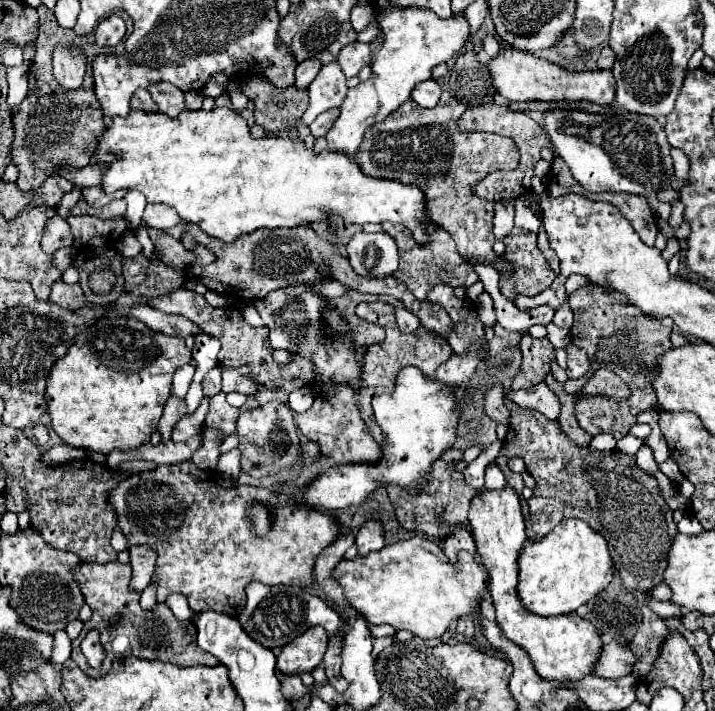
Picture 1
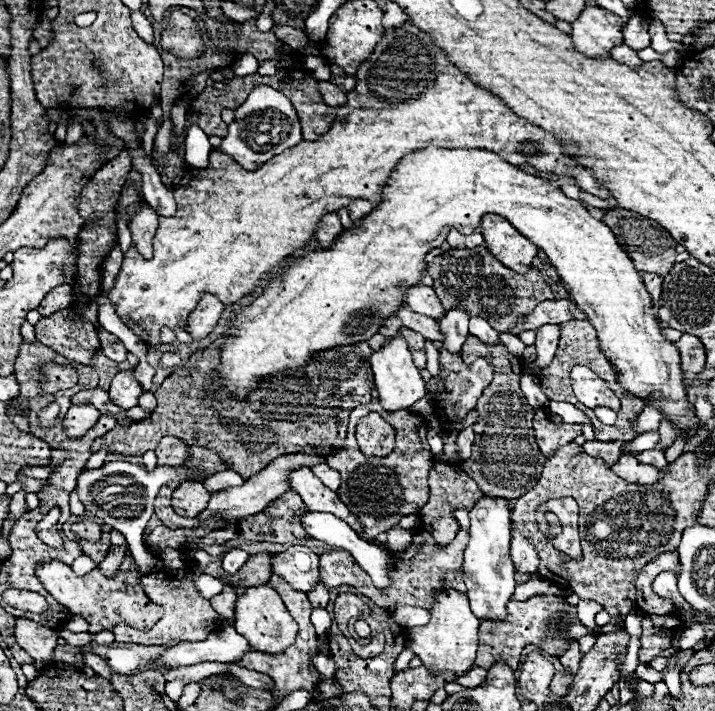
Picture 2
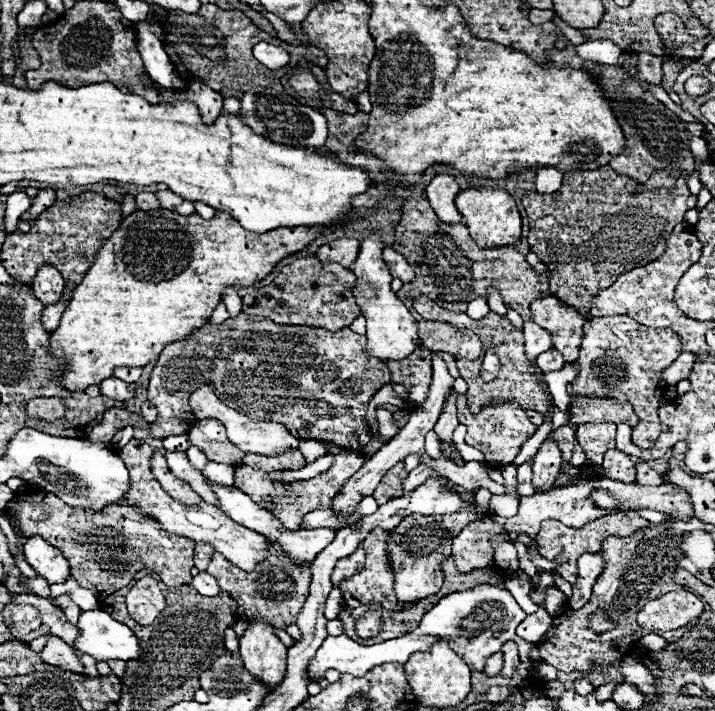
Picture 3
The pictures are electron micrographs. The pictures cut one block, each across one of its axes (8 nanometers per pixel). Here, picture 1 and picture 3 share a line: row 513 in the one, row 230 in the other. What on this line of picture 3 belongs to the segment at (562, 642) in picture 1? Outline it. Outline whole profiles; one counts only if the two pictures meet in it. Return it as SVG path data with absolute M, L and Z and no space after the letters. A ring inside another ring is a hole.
M472 186L468 190L462 190L456 196L456 208L464 216L464 224L468 226L470 236L478 242L478 246L482 246L482 248L514 246L520 240L520 232L522 232L520 212L516 208L514 198L506 190Z

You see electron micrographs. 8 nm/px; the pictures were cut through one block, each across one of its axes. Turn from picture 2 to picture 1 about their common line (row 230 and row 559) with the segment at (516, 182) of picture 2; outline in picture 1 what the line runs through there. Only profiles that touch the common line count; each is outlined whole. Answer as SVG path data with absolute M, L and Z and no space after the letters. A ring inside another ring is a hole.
M570 518L562 520L540 542L528 542L518 560L520 582L518 594L522 604L540 616L570 614L578 606L592 600L612 582L612 556L606 540L586 522ZM422 536L388 544L378 552L340 560L332 578L342 586L350 606L370 624L390 624L420 638L440 638L448 626L474 612L490 582L486 568L462 552L458 566L448 566L444 550Z

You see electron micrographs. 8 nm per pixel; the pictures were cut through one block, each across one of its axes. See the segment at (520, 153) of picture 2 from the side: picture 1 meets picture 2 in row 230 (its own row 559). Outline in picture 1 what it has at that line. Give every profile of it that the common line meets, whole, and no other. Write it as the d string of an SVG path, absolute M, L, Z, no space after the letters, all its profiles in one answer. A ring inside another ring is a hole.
M190 460L170 466L156 466L154 470L128 476L110 492L110 504L116 512L118 528L126 536L128 546L148 546L158 554L156 572L152 576L152 582L158 586L158 602L166 602L172 592L182 592L188 598L188 606L196 614L208 610L230 616L240 614L242 606L246 604L244 588L252 580L264 584L310 586L316 556L338 536L338 526L330 516L312 508L282 502L266 488L226 480L218 470L200 470ZM254 502L264 504L272 516L272 530L264 536L254 532L254 526L248 518L248 510L254 506Z

